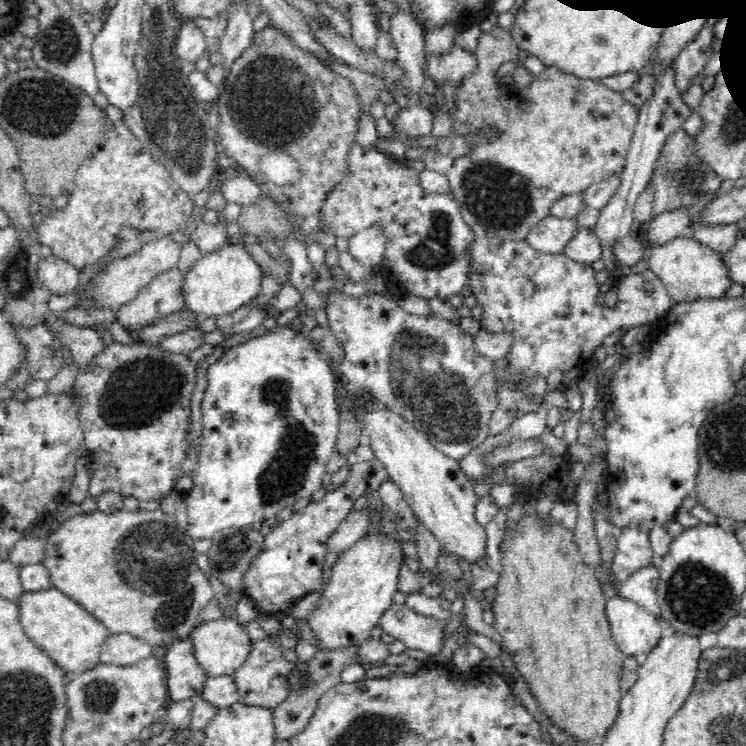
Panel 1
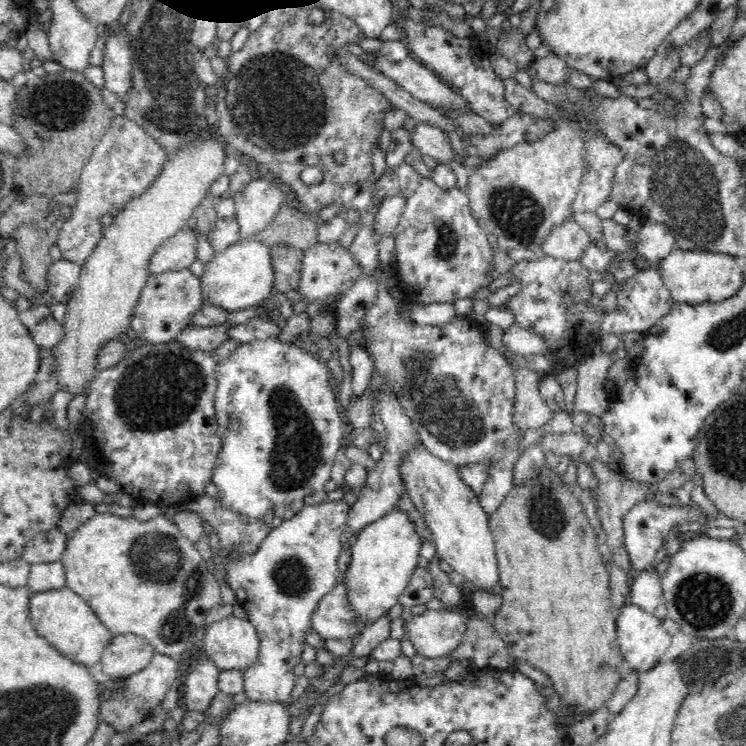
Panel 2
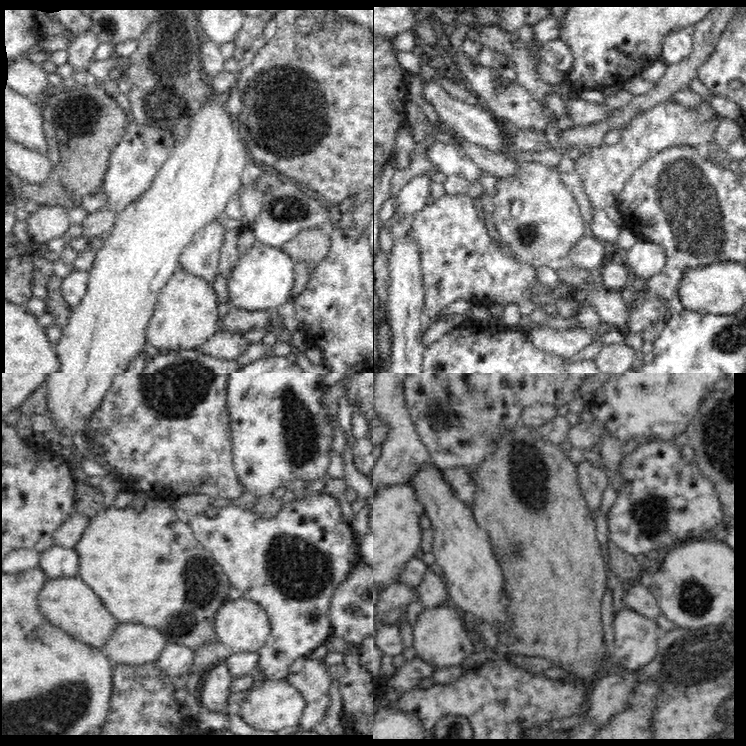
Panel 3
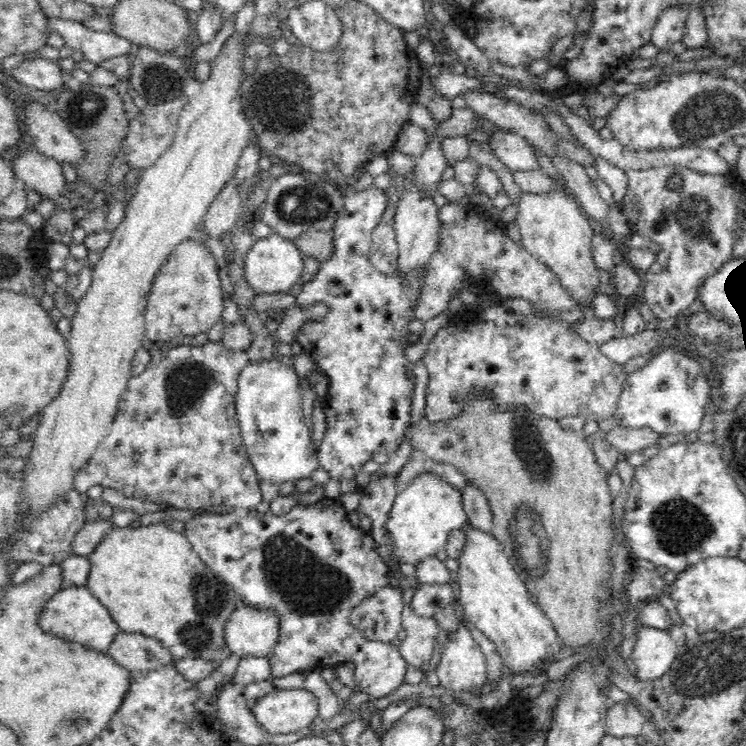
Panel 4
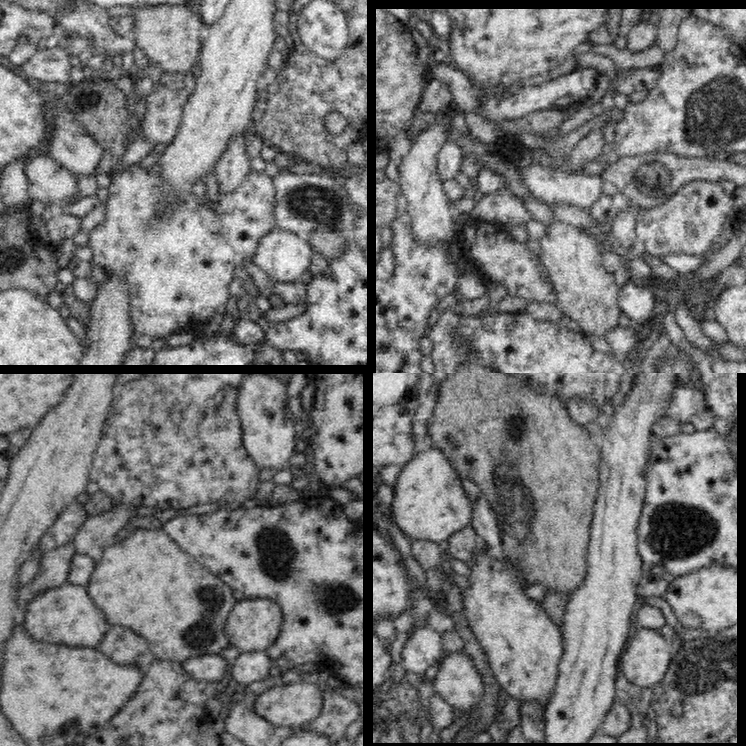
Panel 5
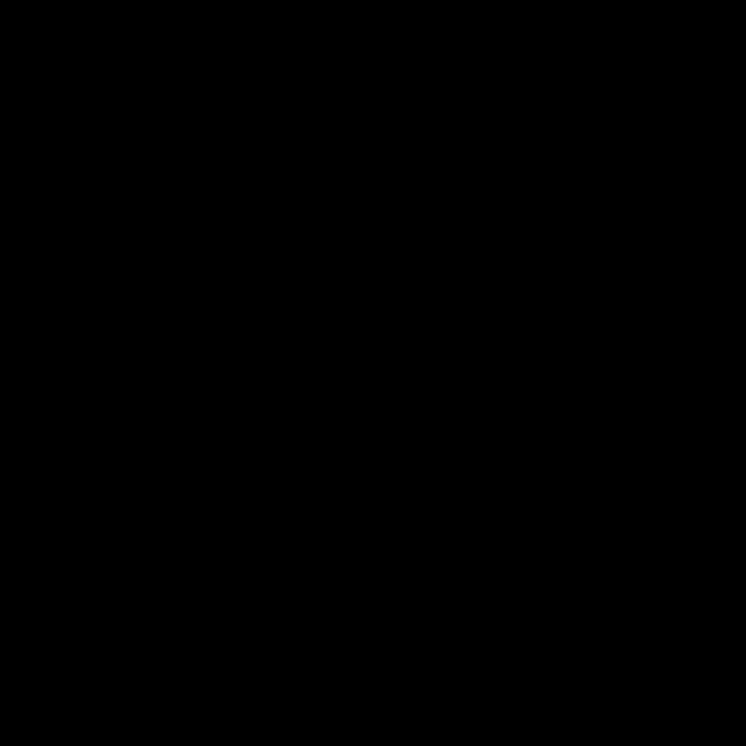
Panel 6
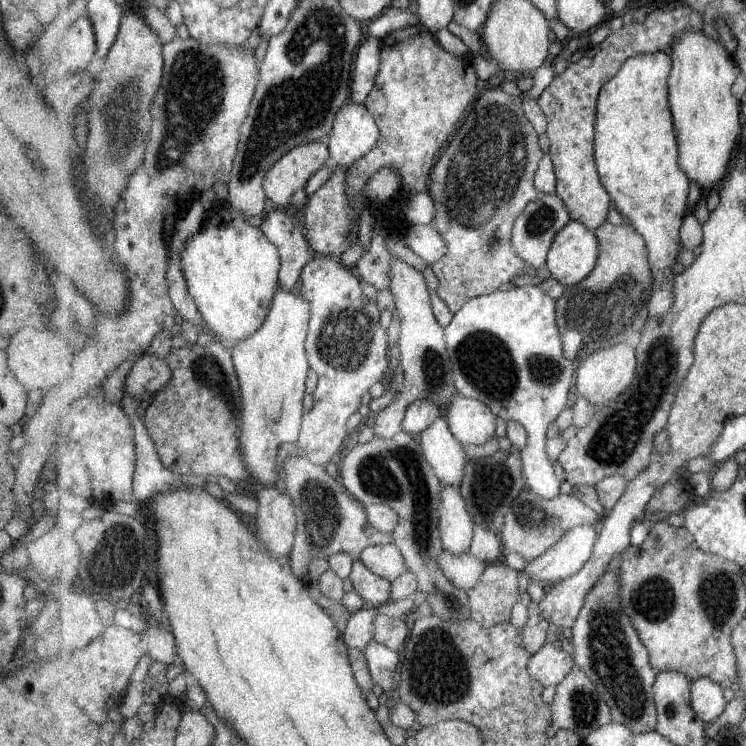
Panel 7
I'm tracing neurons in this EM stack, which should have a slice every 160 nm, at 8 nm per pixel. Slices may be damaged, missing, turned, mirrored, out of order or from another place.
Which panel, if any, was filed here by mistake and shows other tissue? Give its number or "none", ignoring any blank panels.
7

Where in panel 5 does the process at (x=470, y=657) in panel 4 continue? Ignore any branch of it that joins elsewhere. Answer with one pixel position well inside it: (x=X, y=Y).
(x=460, y=684)

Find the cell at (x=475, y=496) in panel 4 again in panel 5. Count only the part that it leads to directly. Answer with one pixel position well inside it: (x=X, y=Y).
(x=486, y=523)

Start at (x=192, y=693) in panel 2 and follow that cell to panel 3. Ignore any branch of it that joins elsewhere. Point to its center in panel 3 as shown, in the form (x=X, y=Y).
(x=218, y=687)

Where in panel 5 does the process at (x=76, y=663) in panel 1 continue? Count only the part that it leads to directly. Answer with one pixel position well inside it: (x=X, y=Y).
(x=66, y=616)

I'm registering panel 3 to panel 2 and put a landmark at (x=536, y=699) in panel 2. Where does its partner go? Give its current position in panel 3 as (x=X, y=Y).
(x=523, y=692)

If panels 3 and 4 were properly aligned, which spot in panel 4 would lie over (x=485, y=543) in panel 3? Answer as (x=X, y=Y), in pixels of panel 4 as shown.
(x=498, y=550)

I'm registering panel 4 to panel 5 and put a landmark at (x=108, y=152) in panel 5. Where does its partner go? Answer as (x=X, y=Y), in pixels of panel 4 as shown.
(x=115, y=160)

